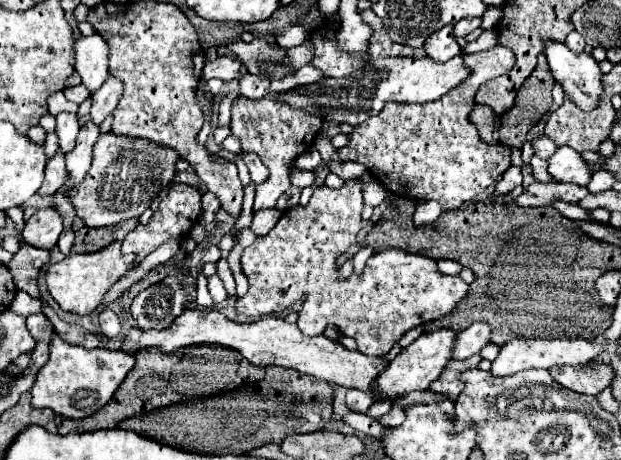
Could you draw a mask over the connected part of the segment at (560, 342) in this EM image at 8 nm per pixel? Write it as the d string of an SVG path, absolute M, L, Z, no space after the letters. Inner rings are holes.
M511 337L499 351L497 359L491 363L491 373L495 375L513 375L523 369L551 369L555 365L585 365L597 353L603 351L603 345L587 339L523 339Z

